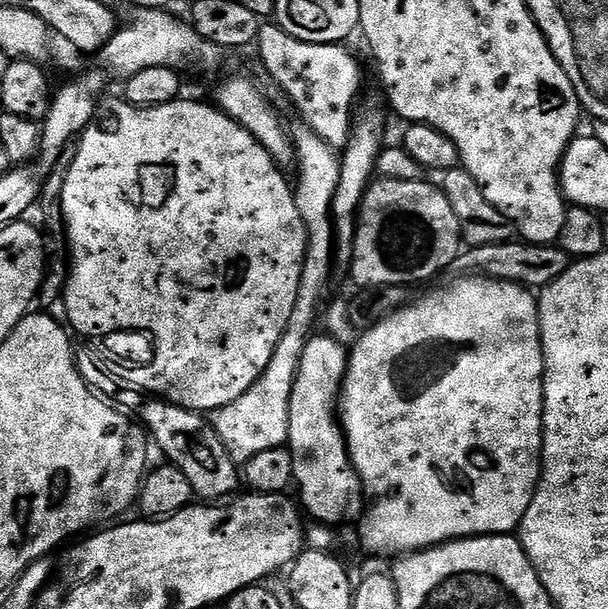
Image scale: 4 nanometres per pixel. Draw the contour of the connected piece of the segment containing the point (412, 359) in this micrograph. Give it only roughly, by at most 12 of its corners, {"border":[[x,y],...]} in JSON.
{"border":[[469,274],[348,353],[338,419],[395,557],[515,533],[537,297]]}

